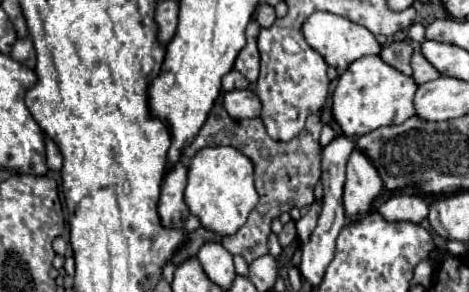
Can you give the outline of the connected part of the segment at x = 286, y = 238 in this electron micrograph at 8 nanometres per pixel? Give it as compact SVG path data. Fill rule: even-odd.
M289 222L289 224L283 226L283 232L279 234L279 244L285 248L285 246L289 246L289 244L295 240L295 236L297 236L297 232L295 232L295 222Z

